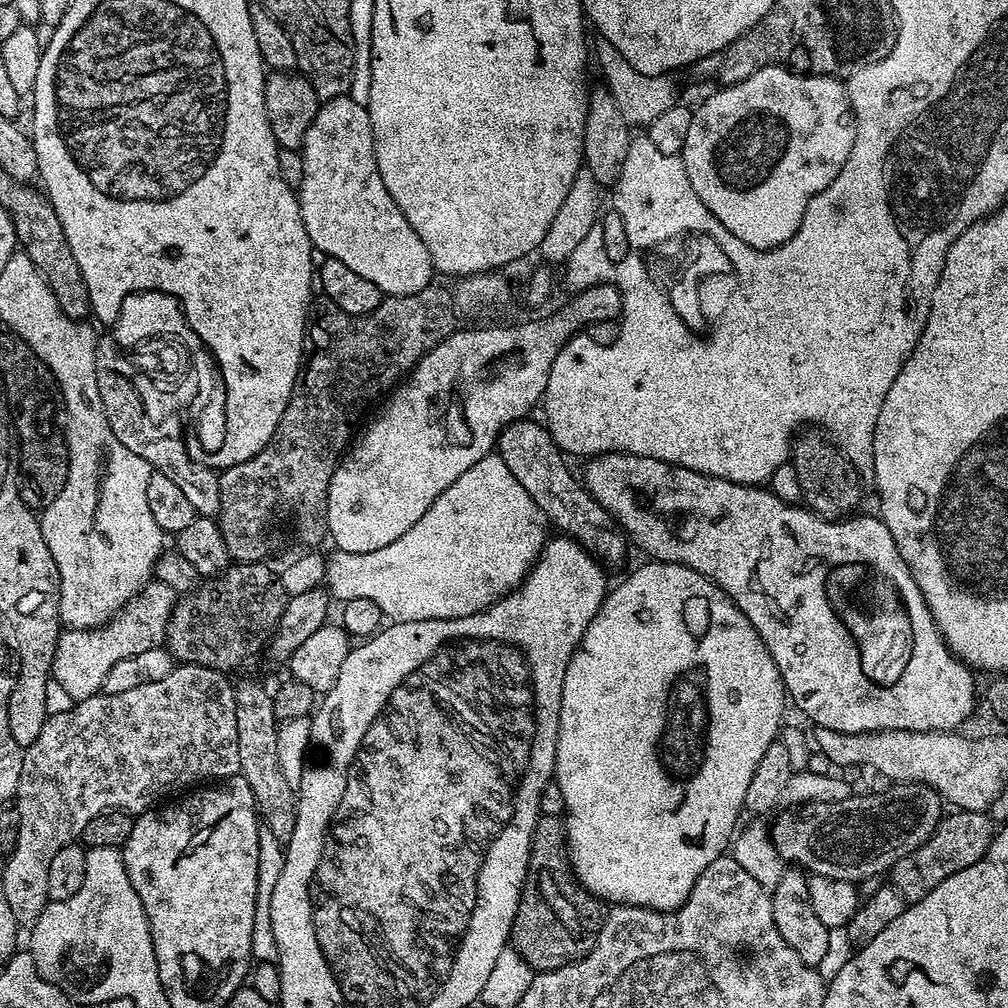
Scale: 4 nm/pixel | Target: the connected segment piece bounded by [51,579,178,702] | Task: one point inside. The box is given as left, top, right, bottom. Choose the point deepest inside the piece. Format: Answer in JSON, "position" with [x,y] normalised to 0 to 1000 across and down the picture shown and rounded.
{"position":[82,652]}

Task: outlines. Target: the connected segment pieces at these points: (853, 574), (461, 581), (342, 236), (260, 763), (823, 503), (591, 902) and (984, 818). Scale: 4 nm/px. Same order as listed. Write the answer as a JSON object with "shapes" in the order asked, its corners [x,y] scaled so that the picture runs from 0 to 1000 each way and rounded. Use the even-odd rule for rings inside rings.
{"shapes":[[[[857,556],[825,560],[825,563],[817,563],[813,587],[817,587],[817,599],[821,599],[825,615],[829,619],[845,619],[845,643],[853,647],[849,651],[849,663],[853,663],[853,671],[857,671],[861,683],[869,683],[873,675],[881,679],[885,667],[897,667],[897,659],[905,655],[905,603],[897,595],[897,583],[881,567],[873,567],[869,560],[857,560]]],[[[488,448],[470,458],[462,470],[438,486],[423,510],[419,510],[399,534],[387,538],[387,542],[379,542],[381,548],[367,546],[369,552],[349,548],[349,567],[341,567],[341,583],[349,583],[349,587],[341,587],[341,593],[363,593],[375,601],[378,612],[389,617],[469,611],[520,578],[520,572],[535,554],[545,532],[546,524],[538,506],[506,469],[496,451]]],[[[346,94],[320,100],[313,110],[312,121],[308,121],[308,129],[304,129],[302,146],[297,148],[296,155],[298,211],[304,232],[314,251],[321,250],[317,252],[324,257],[347,264],[351,272],[359,272],[359,276],[371,280],[381,294],[406,294],[430,281],[429,257],[423,244],[419,244],[419,236],[411,232],[411,224],[403,220],[399,208],[395,208],[391,196],[387,196],[387,188],[383,188],[379,173],[375,173],[371,133],[364,106],[349,100]]],[[[234,675],[234,707],[236,708],[236,752],[238,766],[244,772],[254,793],[254,804],[261,820],[272,826],[276,835],[285,838],[294,818],[295,783],[284,772],[276,752],[276,715],[272,708],[271,688],[254,675]]],[[[798,427],[785,438],[784,464],[790,467],[790,480],[798,491],[797,499],[810,511],[832,516],[852,505],[849,503],[853,500],[853,469],[816,428]]],[[[537,809],[530,819],[528,842],[524,853],[524,869],[520,873],[520,883],[516,886],[516,898],[508,916],[507,936],[512,945],[533,965],[549,964],[571,952],[576,952],[591,938],[593,927],[599,918],[601,901],[587,886],[573,876],[562,848],[562,826],[557,811]]],[[[948,804],[944,808],[945,810],[938,809],[934,813],[918,837],[899,847],[899,851],[895,851],[884,861],[883,877],[898,895],[919,891],[919,887],[923,887],[923,883],[927,883],[931,875],[942,871],[942,867],[950,867],[950,863],[958,863],[958,859],[966,859],[966,855],[970,855],[970,851],[974,851],[983,839],[986,814],[979,805]]]]}

